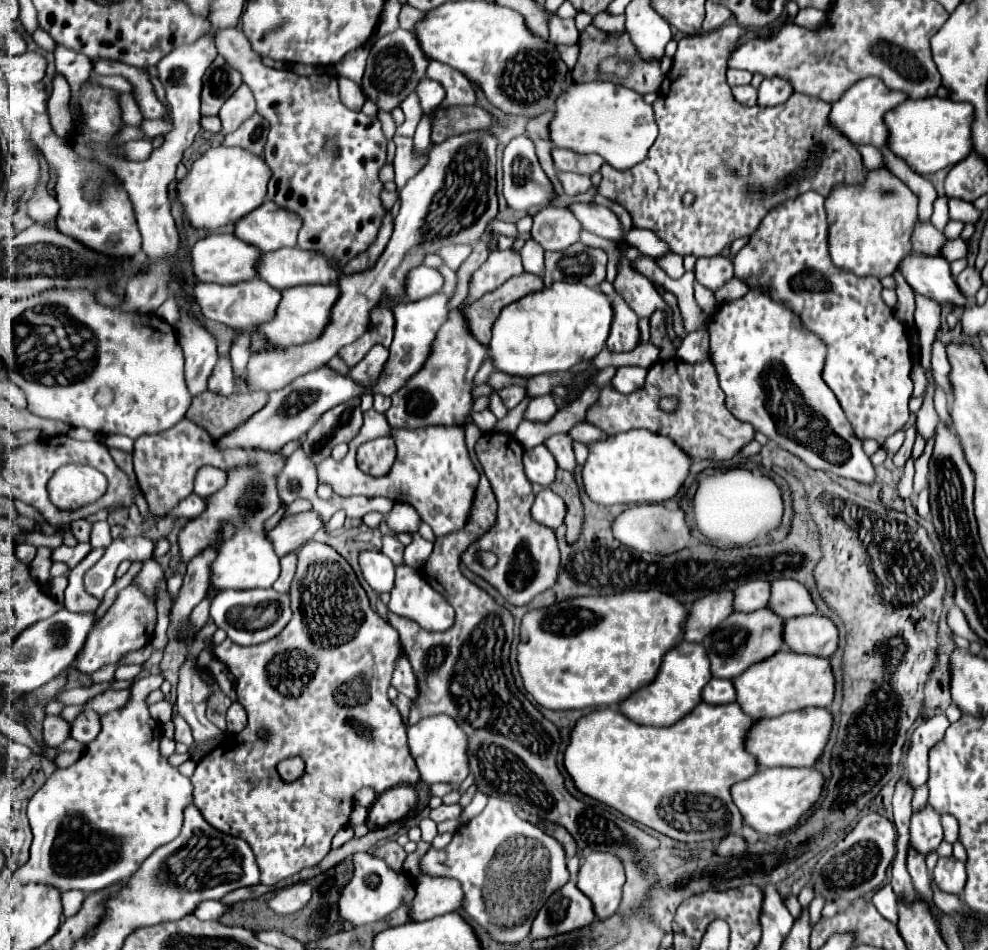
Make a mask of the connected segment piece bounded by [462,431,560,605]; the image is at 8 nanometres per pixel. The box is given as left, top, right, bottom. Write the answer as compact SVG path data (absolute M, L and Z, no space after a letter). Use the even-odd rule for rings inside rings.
M490 431L484 433L476 443L476 457L488 475L492 491L498 501L496 527L490 527L488 535L482 535L474 541L464 553L462 563L476 575L480 575L486 583L490 583L510 605L528 605L530 599L550 589L558 577L560 551L558 541L552 529L536 523L530 517L530 507L534 501L532 483L524 475L522 467L524 449L514 435ZM476 551L492 551L498 555L498 563L492 569L484 569L476 561Z

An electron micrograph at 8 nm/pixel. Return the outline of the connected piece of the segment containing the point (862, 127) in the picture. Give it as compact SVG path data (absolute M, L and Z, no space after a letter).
M866 77L858 83L854 83L850 89L846 89L846 93L842 93L842 97L832 103L830 127L840 131L842 135L846 135L856 147L858 145L874 145L880 149L886 145L886 139L888 139L888 129L886 129L882 117L886 111L900 105L904 99L908 99L908 95L886 89L886 85L876 77Z

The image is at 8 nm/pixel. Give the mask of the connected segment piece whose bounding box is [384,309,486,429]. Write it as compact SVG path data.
M460 309L448 315L448 321L440 327L430 355L416 375L392 395L392 405L384 413L394 429L418 429L426 425L464 425L466 415L472 409L472 379L486 357L486 347L470 333L466 317Z

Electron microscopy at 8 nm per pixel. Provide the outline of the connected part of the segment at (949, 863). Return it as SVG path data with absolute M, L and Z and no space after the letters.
M954 855L950 857L940 857L934 871L934 881L938 883L938 887L942 891L948 891L948 893L960 893L966 885L966 871L964 871L964 863L954 859Z

